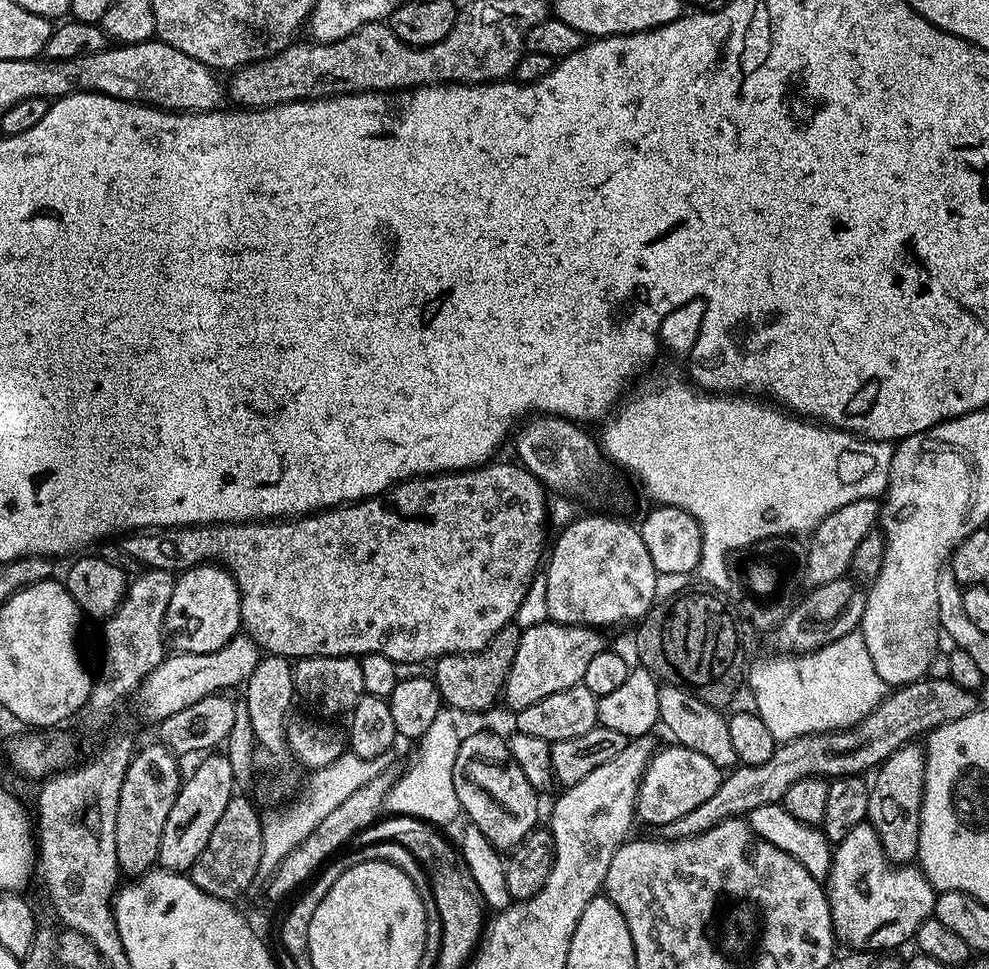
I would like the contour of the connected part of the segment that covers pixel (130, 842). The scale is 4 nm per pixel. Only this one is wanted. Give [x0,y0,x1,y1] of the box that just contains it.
[114,742,182,878]

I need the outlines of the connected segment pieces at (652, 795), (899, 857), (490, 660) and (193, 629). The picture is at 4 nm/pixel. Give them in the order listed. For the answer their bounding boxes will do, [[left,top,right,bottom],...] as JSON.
[[636,747,722,826],[867,743,926,864],[434,622,522,713],[164,564,241,654]]

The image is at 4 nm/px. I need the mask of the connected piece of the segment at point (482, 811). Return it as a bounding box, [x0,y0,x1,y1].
[454,732,540,854]

